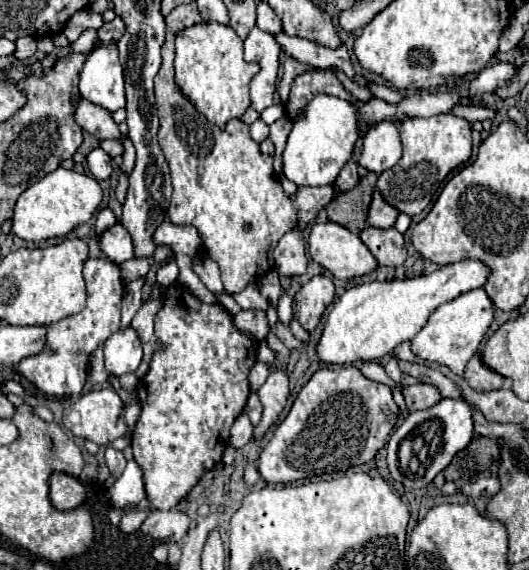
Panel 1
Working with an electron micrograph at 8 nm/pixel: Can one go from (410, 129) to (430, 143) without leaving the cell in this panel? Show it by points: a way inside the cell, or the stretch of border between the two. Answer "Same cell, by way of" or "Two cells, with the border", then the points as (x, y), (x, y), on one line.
Same cell, by way of (423, 132)

